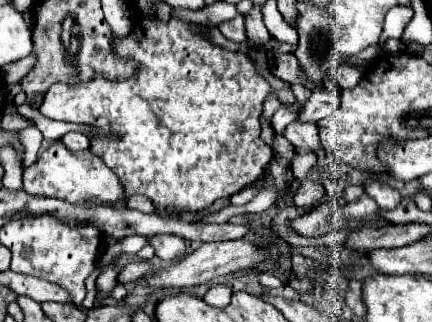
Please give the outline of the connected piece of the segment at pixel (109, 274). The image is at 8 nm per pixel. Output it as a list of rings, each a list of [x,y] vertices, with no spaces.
[[[112,262],[112,264],[108,264],[108,266],[104,268],[104,272],[98,276],[96,286],[98,286],[104,294],[110,294],[112,288],[118,284],[118,282],[116,282],[116,276],[118,276],[118,272],[114,270],[114,262]]]

